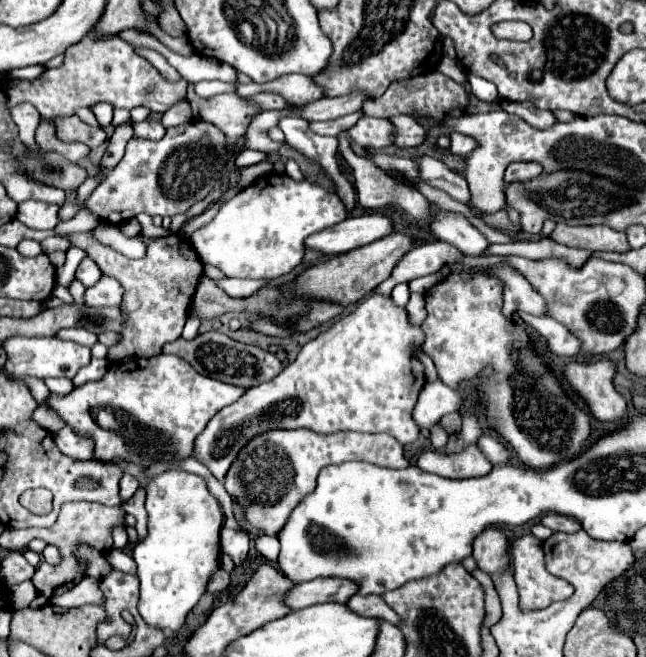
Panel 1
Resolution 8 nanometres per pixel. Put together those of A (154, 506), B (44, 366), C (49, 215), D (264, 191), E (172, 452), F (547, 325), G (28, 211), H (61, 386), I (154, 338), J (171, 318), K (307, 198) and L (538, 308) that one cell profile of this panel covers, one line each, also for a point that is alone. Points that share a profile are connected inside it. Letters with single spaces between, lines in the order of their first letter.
A
B
C G
D K
E
F
H
I J
L

